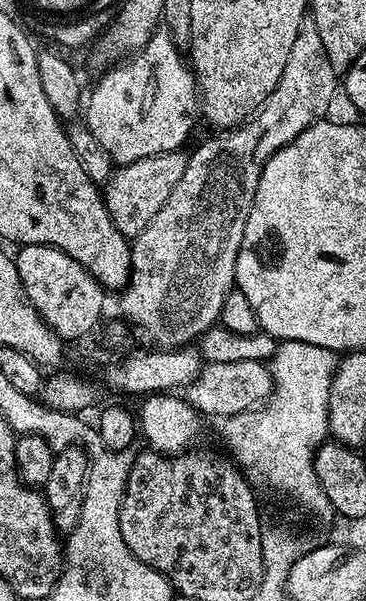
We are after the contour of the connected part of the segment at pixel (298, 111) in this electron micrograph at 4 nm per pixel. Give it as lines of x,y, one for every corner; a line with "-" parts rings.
303,18
296,32
296,41
288,51
288,64
276,84
276,88
264,100
264,104
241,126
218,132
215,138
207,140
203,146
189,151
184,168
184,176
176,180
164,208
132,240
130,248
130,281
121,291
118,306
122,309
121,317
131,326
139,326
138,338
150,348
182,348
213,327
220,319
220,308
224,300
235,289
234,273
236,256
240,252
240,240
244,240
244,224
248,224
248,212
256,196
256,184
264,164
280,148
284,148
304,128
323,121
330,110
330,101
334,98
334,65
324,52
324,43
316,29
314,19

